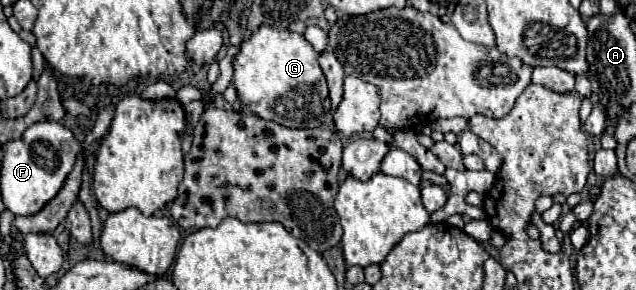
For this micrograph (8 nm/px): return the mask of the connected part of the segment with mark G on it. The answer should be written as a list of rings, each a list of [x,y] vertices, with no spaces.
[[[260,25],[250,39],[240,43],[234,57],[232,85],[238,91],[238,99],[266,121],[274,121],[290,129],[330,127],[328,85],[318,65],[318,53],[304,35]]]

